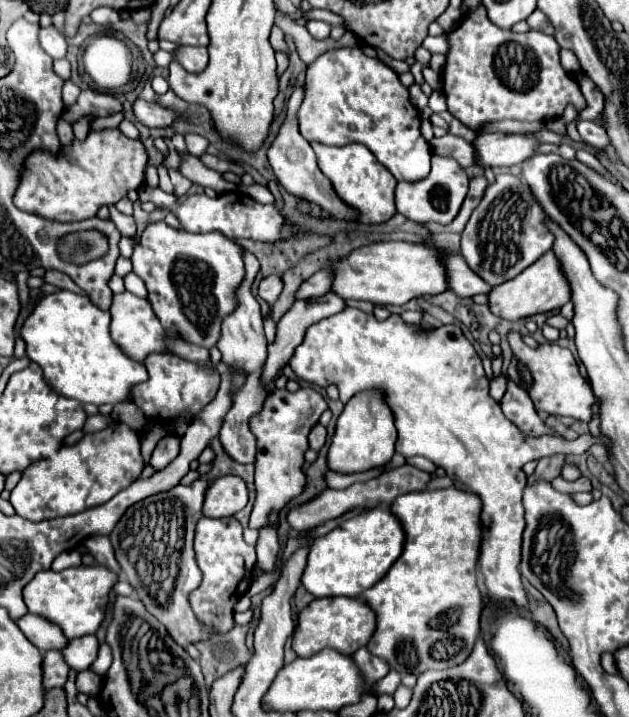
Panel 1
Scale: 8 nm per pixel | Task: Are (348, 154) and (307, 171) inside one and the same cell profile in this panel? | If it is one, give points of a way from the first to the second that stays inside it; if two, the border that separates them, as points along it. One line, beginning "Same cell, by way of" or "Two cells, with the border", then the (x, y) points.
Two cells, with the border (311, 144), (316, 153), (321, 173), (332, 183), (336, 194), (346, 204), (349, 204), (354, 210), (358, 211), (357, 220)

